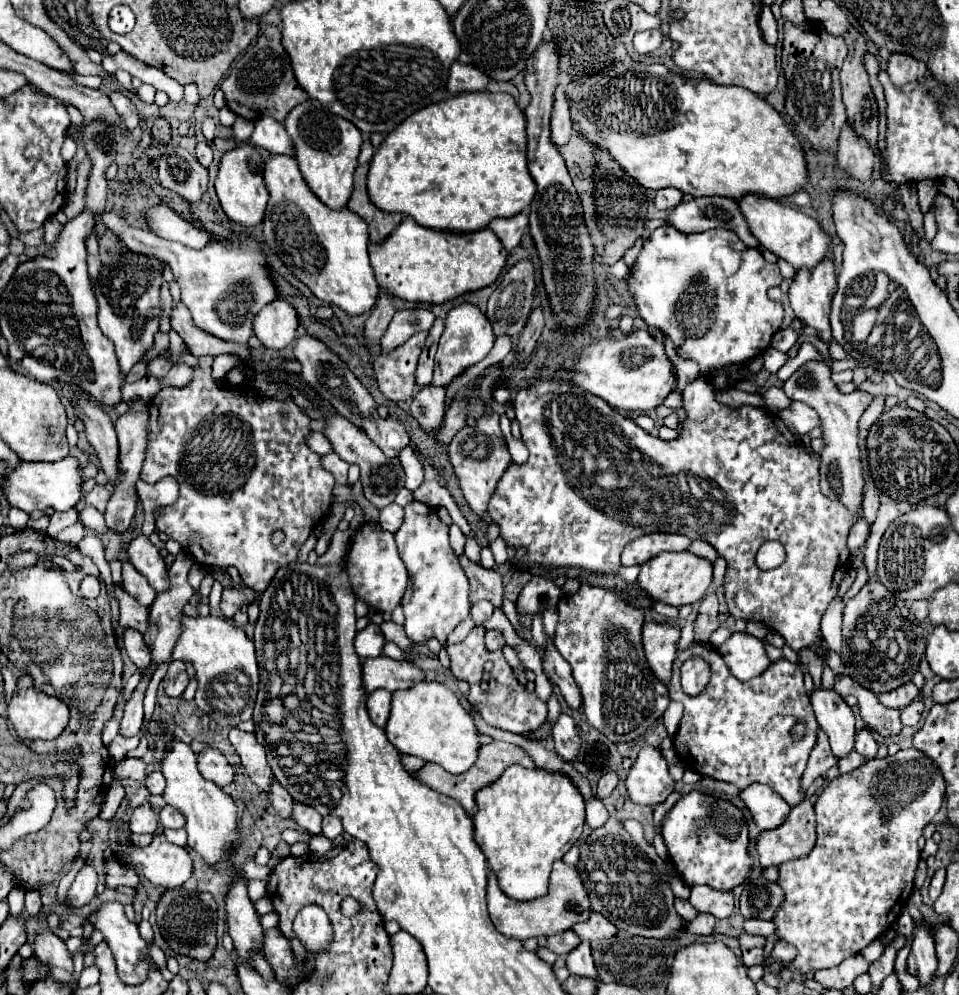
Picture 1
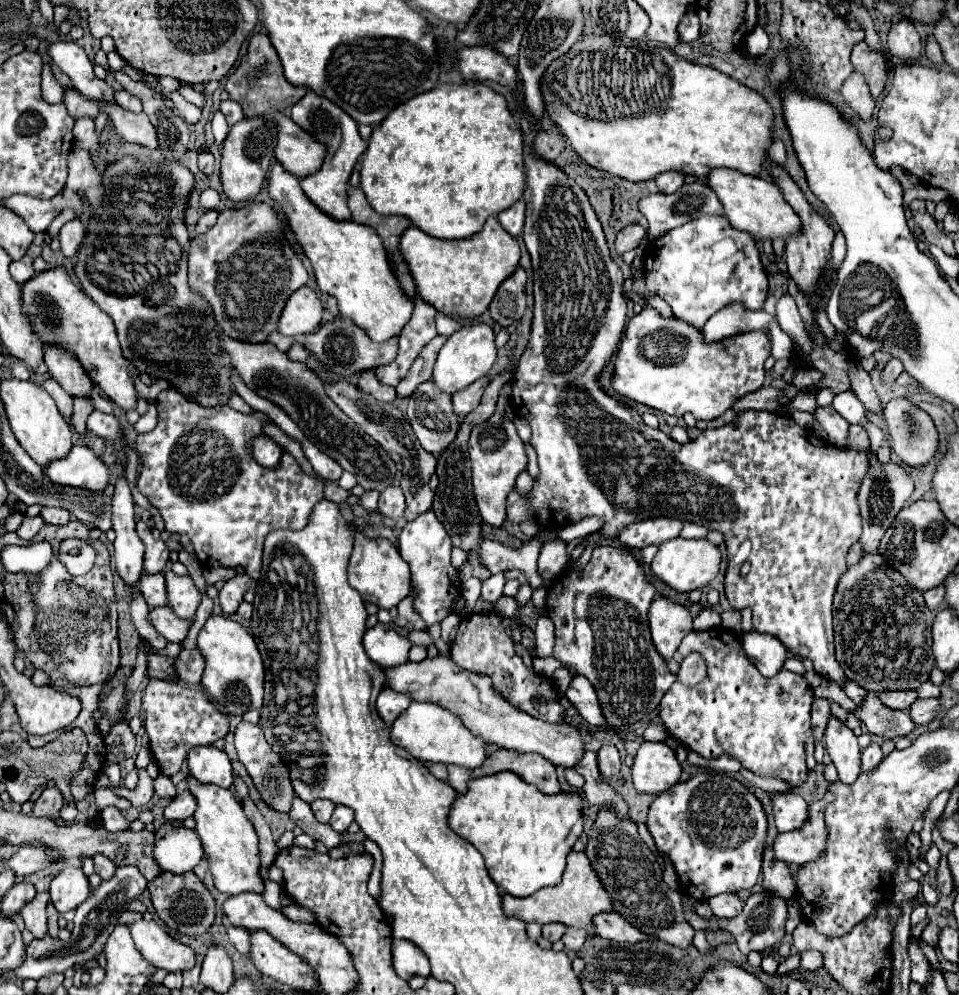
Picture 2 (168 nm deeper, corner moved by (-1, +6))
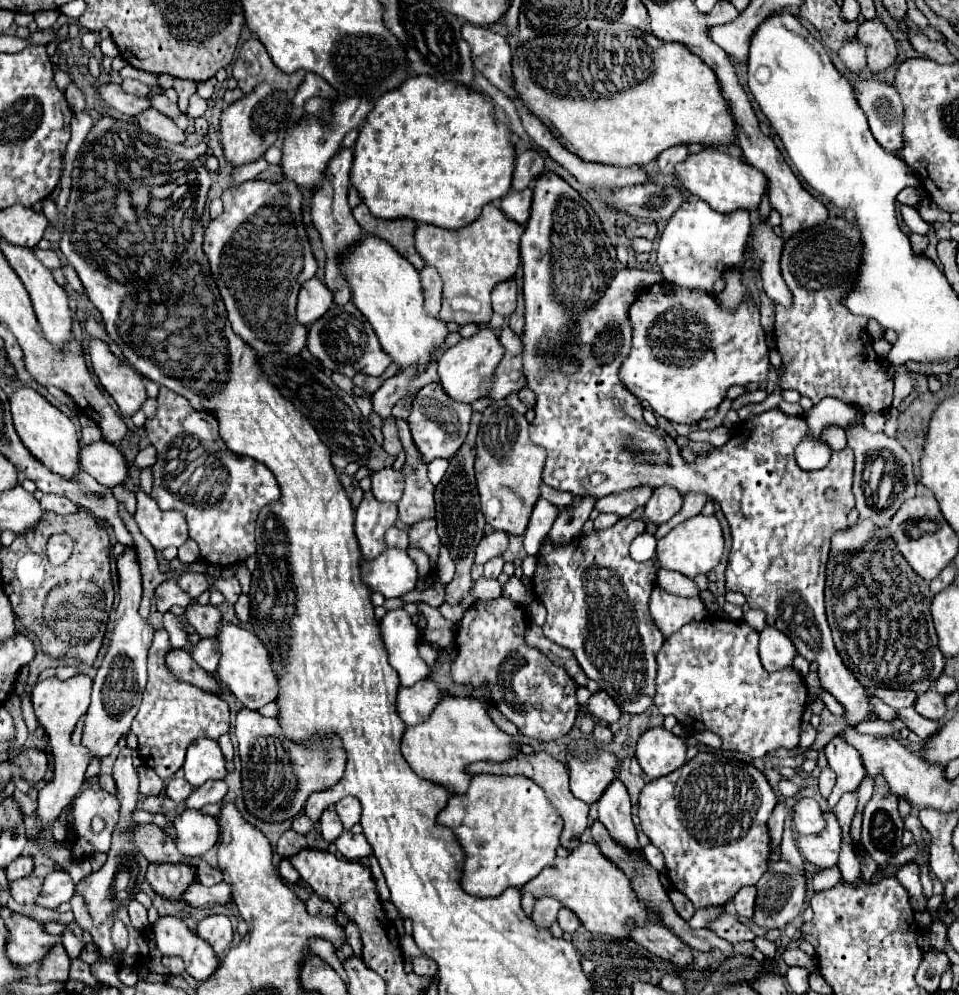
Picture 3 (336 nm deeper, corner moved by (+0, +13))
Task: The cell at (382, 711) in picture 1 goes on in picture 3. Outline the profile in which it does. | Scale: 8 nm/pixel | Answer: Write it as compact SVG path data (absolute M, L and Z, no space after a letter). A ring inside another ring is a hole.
M423 679L421 683L415 683L415 687L401 687L397 695L397 713L401 713L401 719L407 725L419 725L437 707L437 703L443 699L443 691L439 685L431 679Z

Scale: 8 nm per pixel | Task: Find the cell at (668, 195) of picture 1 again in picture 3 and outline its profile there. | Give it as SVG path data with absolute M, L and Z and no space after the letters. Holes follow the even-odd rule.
M681 143L681 145L677 145L677 147L665 149L665 151L657 157L659 171L661 171L663 175L673 175L673 167L675 167L677 163L685 161L685 157L687 157L687 147L685 147L685 143Z

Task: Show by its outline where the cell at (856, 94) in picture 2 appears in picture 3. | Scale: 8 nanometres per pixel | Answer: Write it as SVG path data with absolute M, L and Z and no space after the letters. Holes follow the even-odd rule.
M853 37L853 39L849 39L849 41L845 41L845 43L841 45L839 57L841 57L841 61L843 61L855 75L863 73L865 67L867 67L865 47L859 43L857 37Z

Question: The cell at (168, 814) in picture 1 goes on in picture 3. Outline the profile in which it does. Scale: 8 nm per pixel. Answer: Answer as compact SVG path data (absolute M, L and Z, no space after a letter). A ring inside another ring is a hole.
M209 781L197 787L185 801L189 809L201 809L207 803L221 803L227 793L227 783L225 781Z

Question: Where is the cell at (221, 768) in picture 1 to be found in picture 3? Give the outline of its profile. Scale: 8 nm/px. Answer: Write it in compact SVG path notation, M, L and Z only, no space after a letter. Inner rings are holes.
M195 739L187 747L187 757L185 757L185 779L193 785L199 787L209 779L225 779L225 759L221 755L221 749L217 741L211 739Z

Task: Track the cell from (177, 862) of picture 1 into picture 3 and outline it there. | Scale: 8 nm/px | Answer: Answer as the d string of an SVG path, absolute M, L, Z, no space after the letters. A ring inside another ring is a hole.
M183 809L173 823L175 823L175 831L177 831L177 839L175 839L177 849L187 857L201 857L219 841L219 821L213 815L207 815L203 811Z

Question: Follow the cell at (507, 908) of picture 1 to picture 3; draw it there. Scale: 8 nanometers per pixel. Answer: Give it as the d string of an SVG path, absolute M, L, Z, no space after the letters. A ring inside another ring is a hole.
M579 843L569 857L557 857L551 867L545 867L523 889L533 897L553 895L561 905L569 907L589 933L605 933L615 939L629 939L629 925L643 927L649 921L645 907L639 903L627 875L611 863L595 843Z

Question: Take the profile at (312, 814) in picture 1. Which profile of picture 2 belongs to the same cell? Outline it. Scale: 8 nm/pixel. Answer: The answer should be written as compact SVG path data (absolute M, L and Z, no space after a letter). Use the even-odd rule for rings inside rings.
M314 800L310 806L312 806L312 812L314 812L316 820L322 822L322 824L326 824L326 822L330 820L330 816L332 816L336 804L330 802L330 800Z

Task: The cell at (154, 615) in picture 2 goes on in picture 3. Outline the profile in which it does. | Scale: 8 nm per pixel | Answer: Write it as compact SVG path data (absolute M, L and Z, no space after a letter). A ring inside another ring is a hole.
M193 603L193 607L187 607L185 611L185 619L193 625L193 629L201 635L201 637L217 637L219 627L221 627L221 611L213 605L199 605Z

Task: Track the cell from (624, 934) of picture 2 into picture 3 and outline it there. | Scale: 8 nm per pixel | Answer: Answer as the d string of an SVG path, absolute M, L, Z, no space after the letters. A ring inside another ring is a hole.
M647 923L645 927L639 927L639 929L631 927L631 939L643 945L653 955L667 959L677 967L689 967L695 963L691 947L683 943L667 927L657 927L655 923Z

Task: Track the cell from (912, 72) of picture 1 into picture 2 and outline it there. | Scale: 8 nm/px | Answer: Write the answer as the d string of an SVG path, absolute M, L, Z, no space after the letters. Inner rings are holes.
M896 22L888 32L888 54L900 60L916 60L924 46L912 22Z

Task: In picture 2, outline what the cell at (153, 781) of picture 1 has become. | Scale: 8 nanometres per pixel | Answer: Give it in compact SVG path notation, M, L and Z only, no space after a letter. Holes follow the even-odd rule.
M158 774L156 780L154 780L154 792L160 796L160 798L174 798L176 796L176 788L172 784L172 780L166 776L166 774Z

